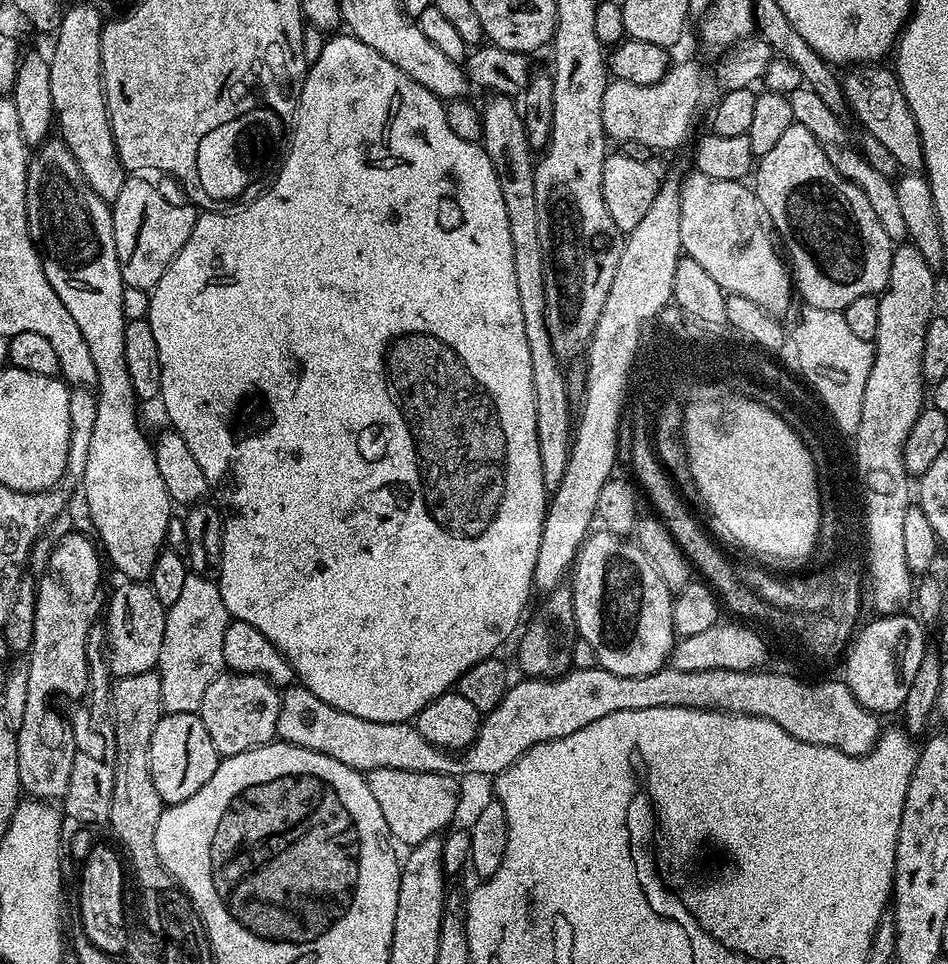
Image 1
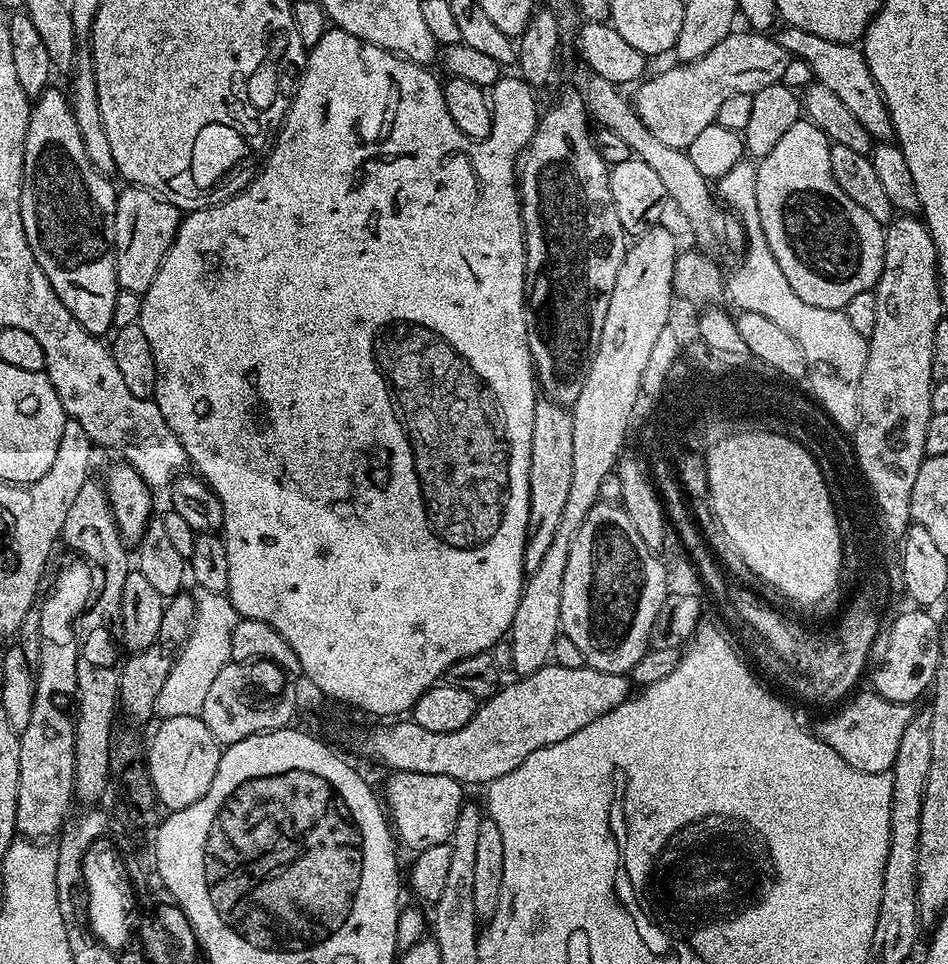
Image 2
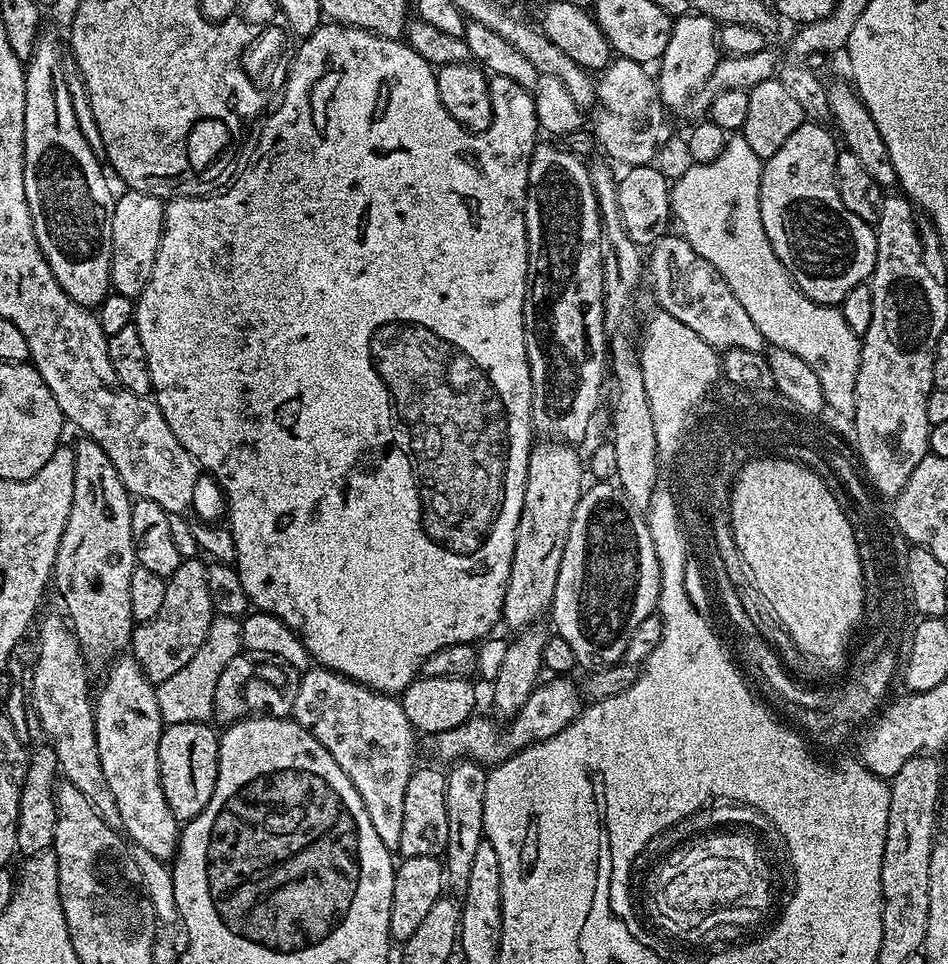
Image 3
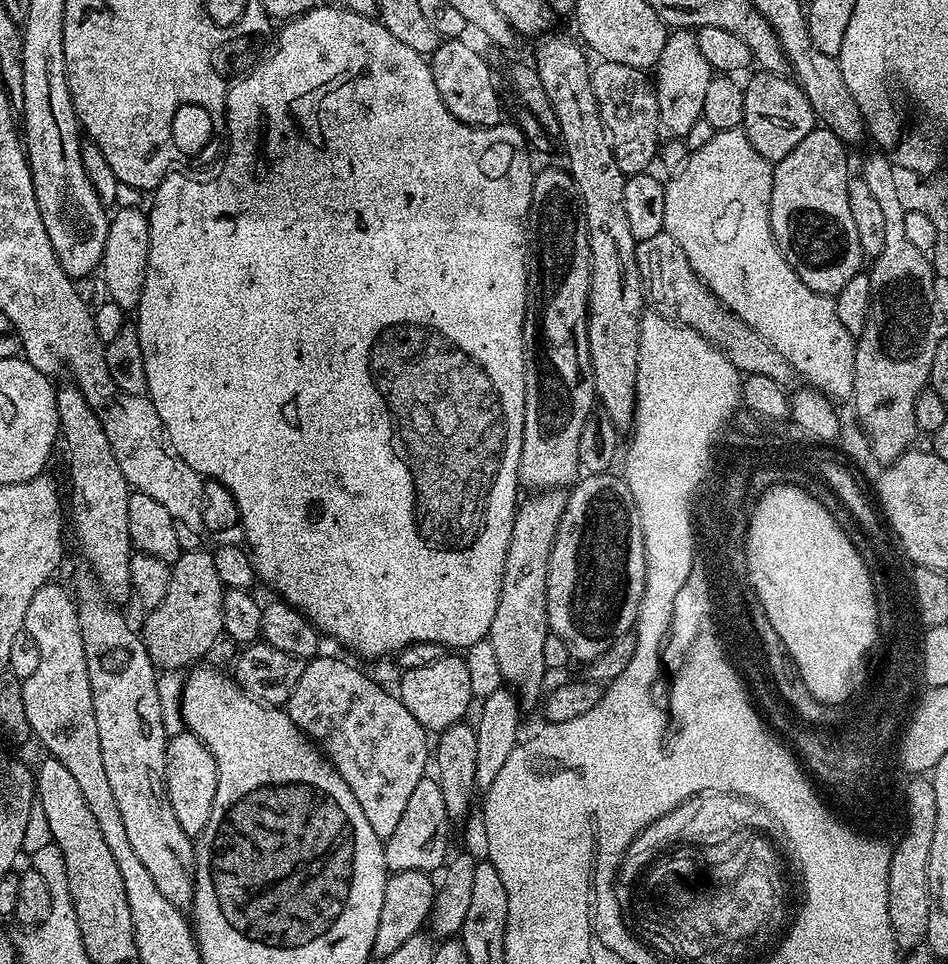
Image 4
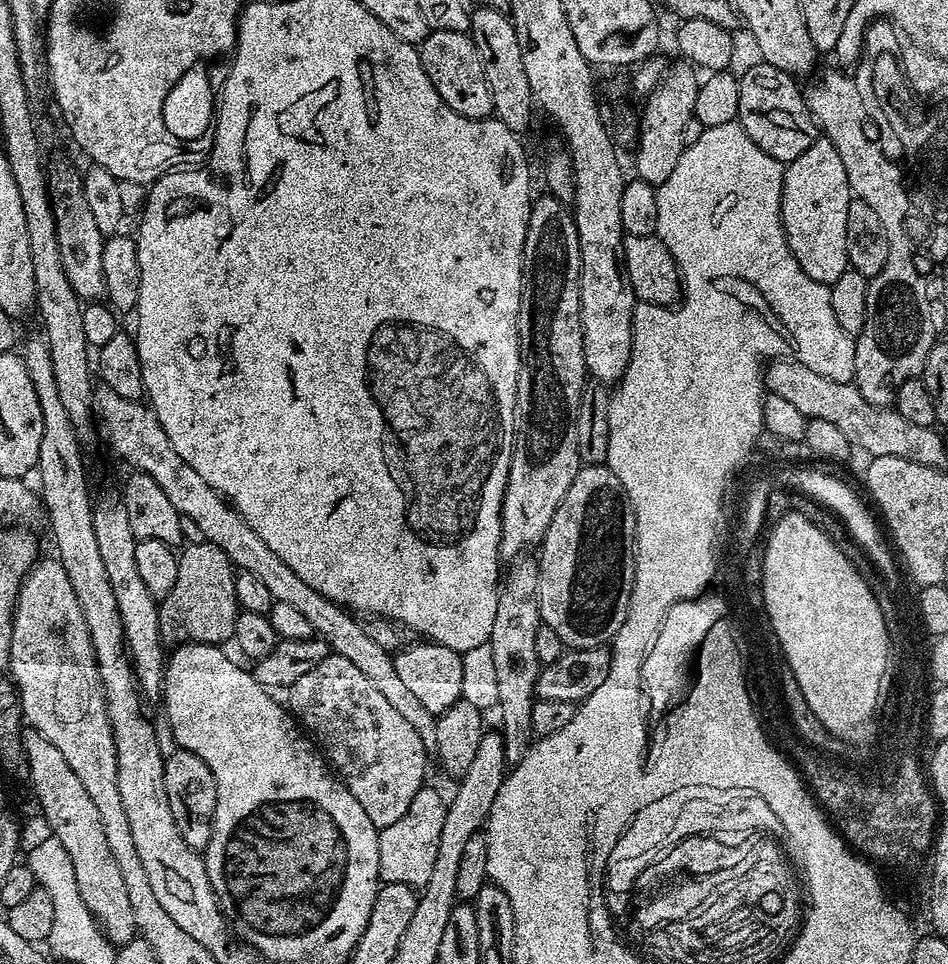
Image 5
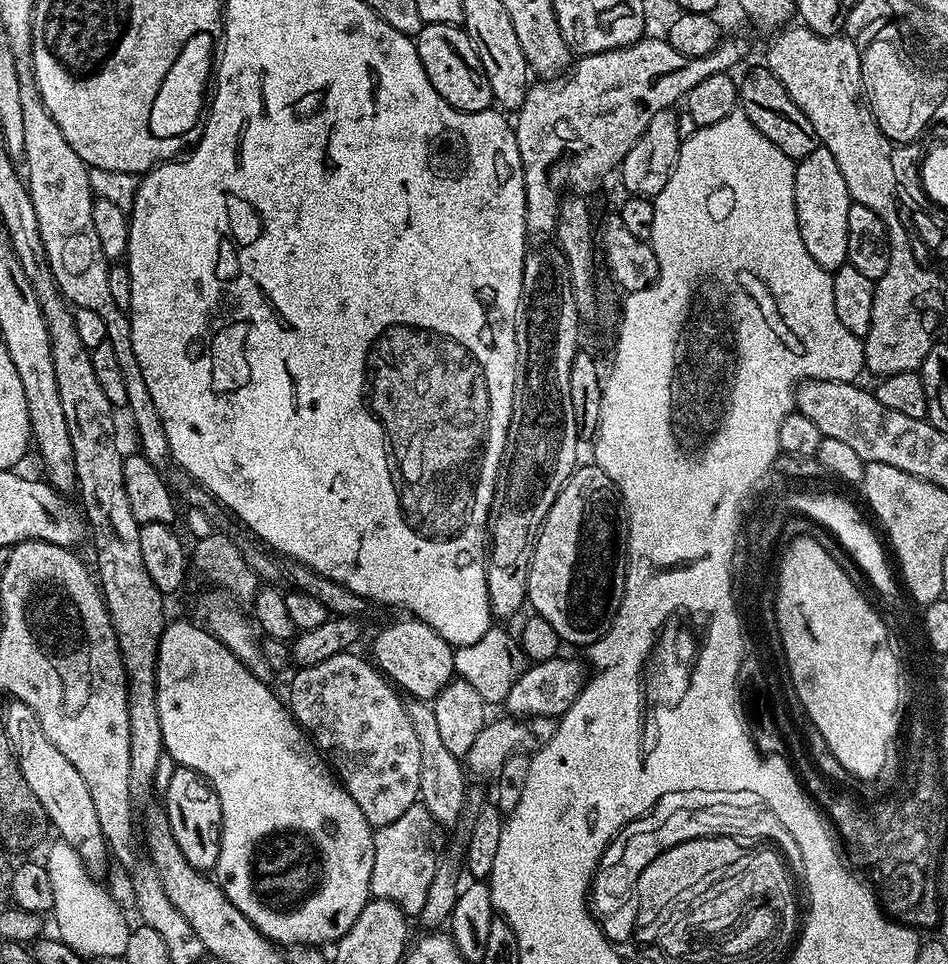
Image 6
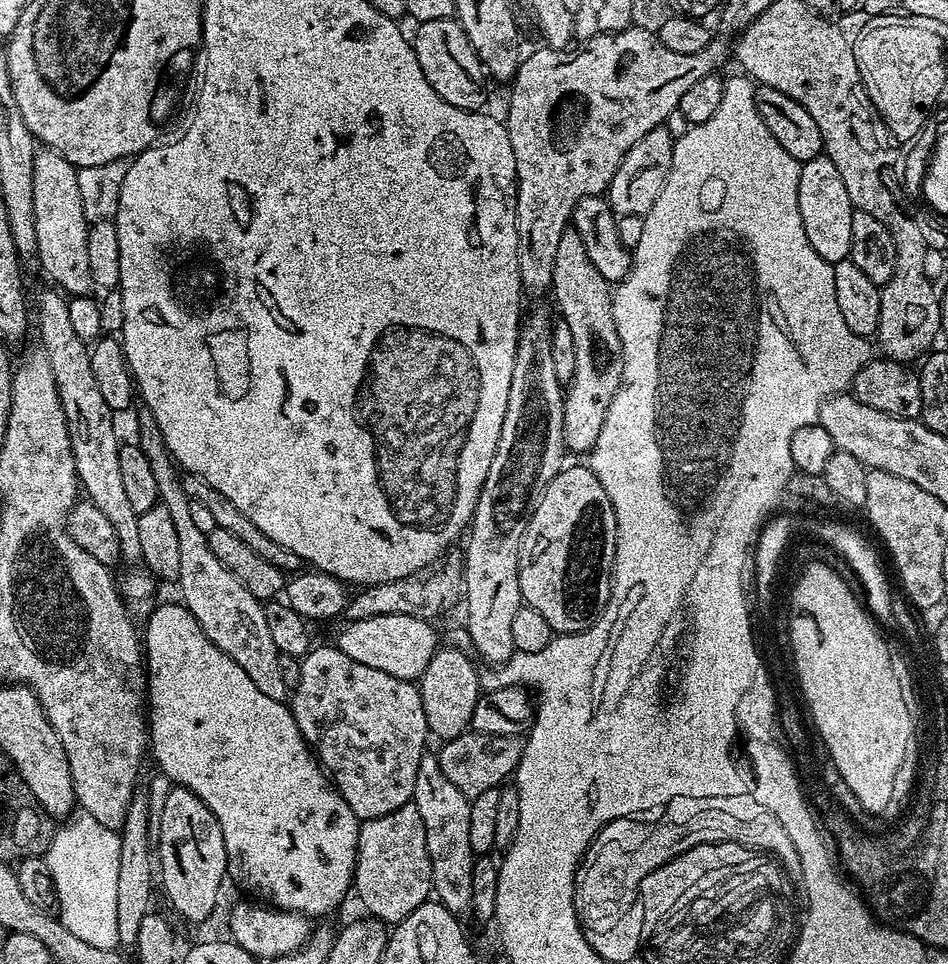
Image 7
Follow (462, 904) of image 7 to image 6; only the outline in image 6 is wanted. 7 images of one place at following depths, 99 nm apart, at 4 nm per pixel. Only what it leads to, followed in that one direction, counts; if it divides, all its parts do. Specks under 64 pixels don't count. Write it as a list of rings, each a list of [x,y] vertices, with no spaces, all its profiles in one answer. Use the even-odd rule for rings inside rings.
[[[409,699],[404,705],[406,714],[410,718],[410,726],[414,726],[414,735],[418,738],[418,754],[422,757],[420,763],[420,794],[419,799],[430,810],[430,814],[435,818],[437,825],[456,824],[460,820],[460,815],[466,812],[466,768],[462,763],[461,757],[450,754],[450,749],[442,743],[438,731],[438,718],[434,714],[431,703]]]

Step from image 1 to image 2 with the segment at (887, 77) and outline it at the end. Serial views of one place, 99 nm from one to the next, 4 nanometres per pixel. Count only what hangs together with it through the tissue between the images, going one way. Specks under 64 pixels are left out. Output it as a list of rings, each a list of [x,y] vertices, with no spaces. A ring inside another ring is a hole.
[[[786,24],[773,33],[773,40],[786,49],[789,55],[798,57],[809,64],[813,79],[831,91],[853,112],[854,118],[866,128],[876,140],[888,140],[893,137],[892,120],[888,107],[884,104],[884,96],[880,88],[873,82],[869,72],[869,64],[863,51],[851,44],[836,43],[833,40],[819,38],[800,27]],[[784,27],[784,28],[783,28]]]

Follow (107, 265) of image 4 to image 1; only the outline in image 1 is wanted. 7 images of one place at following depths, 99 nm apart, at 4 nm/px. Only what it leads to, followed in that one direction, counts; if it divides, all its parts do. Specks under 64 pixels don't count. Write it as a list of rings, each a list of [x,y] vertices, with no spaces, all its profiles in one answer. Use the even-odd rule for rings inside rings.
[[[140,174],[125,179],[118,198],[111,201],[114,246],[118,254],[118,270],[125,288],[147,288],[156,285],[166,274],[170,262],[186,246],[196,225],[198,208],[195,203],[171,204],[154,185]]]

